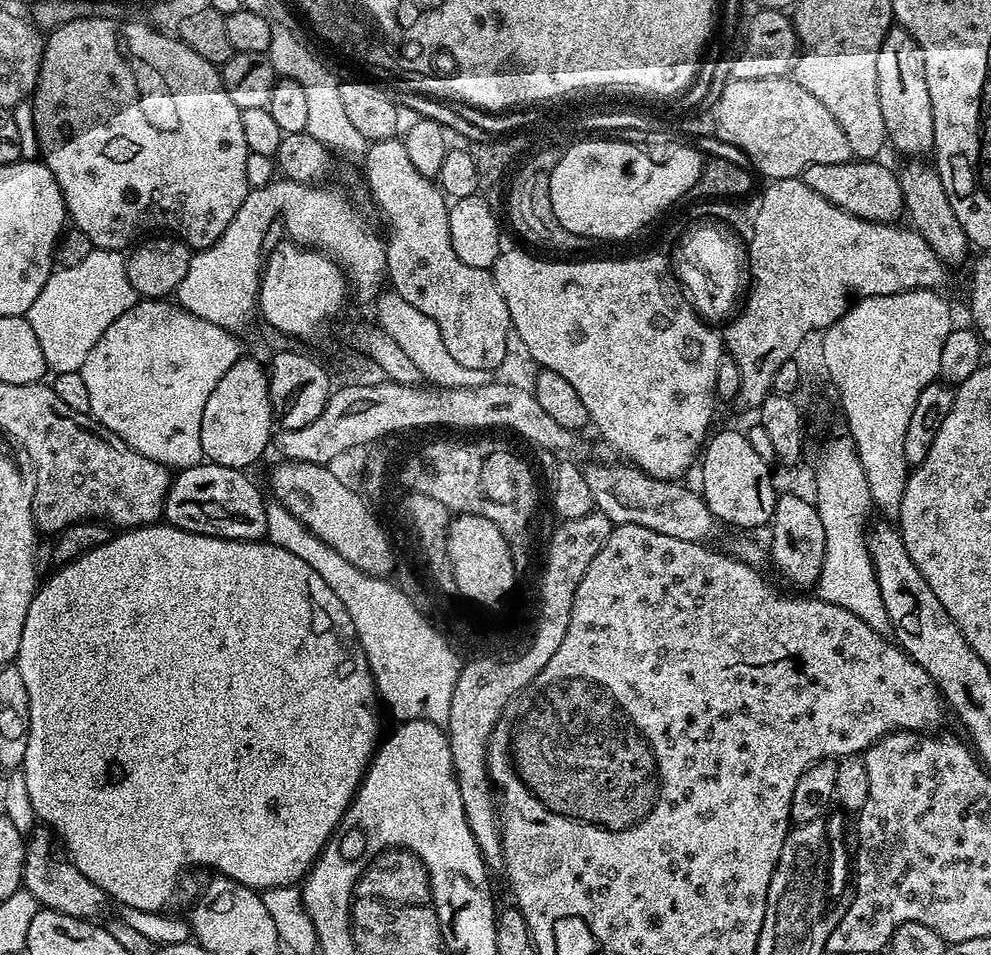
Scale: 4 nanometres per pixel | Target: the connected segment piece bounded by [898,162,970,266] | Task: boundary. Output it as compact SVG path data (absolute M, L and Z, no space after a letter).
M908 162L904 169L899 169L900 185L904 191L904 212L909 216L911 227L926 242L938 258L947 265L960 264L968 256L970 245L966 238L966 230L962 230L962 222L954 214L954 206L950 206L950 198L946 198L946 190L942 186L942 178L931 163Z

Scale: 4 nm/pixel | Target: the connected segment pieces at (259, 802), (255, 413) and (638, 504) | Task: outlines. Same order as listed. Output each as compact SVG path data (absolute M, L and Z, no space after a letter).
M157 522L157 523L155 523L155 524L147 524L147 525L146 525L146 526L142 526L142 527L141 527L141 528L130 528L130 529L127 529L127 530L124 530L124 531L121 531L121 532L120 532L120 533L119 533L119 534L116 534L116 535L113 535L113 537L112 537L112 539L110 539L110 540L108 540L108 541L107 541L107 542L105 542L105 544L103 544L103 545L102 545L102 546L98 546L98 547L97 547L97 548L95 548L95 549L94 549L94 550L90 550L90 551L89 551L89 552L87 552L87 553L86 553L86 554L82 554L82 556L81 556L81 557L80 557L80 558L78 558L78 559L77 559L77 560L69 560L69 561L67 561L67 562L64 562L64 563L61 563L61 564L60 564L60 565L59 565L59 567L57 567L57 568L56 568L56 569L55 569L55 571L53 571L53 572L52 572L52 573L51 573L51 575L49 575L49 576L48 576L48 577L47 577L47 579L45 579L45 580L44 580L44 581L43 581L43 583L41 583L41 584L40 584L40 585L39 585L39 587L37 587L37 589L36 589L36 593L35 593L35 594L34 594L34 598L33 598L33 599L32 599L32 601L31 601L31 602L30 602L30 610L26 610L26 622L25 622L25 623L24 623L24 625L23 625L23 626L22 626L22 642L21 642L21 643L20 643L20 645L19 645L19 646L18 646L18 654L17 654L17 655L16 655L16 659L15 659L15 661L14 661L14 666L15 666L15 667L16 667L16 669L17 669L17 670L19 670L19 672L20 672L20 673L21 673L21 674L22 674L22 682L26 682L26 694L27 694L27 695L28 695L28 705L29 705L29 706L30 706L30 726L29 726L29 727L28 727L28 741L27 741L27 742L26 742L26 758L25 758L25 759L24 759L24 766L23 766L23 769L22 769L22 771L23 771L23 773L24 773L24 777L25 777L25 778L26 778L26 791L27 791L27 792L29 792L29 794L30 794L30 806L34 806L34 814L35 814L35 815L36 815L36 819L37 819L37 821L39 821L39 823L40 823L40 824L41 824L41 825L47 825L47 826L49 826L49 828L50 828L50 829L51 829L51 831L52 831L52 832L53 832L53 833L55 833L55 835L56 835L56 836L57 836L57 837L58 837L58 835L60 835L60 840L61 840L61 842L62 842L62 843L64 843L64 848L65 848L65 850L66 850L66 851L68 851L68 853L66 853L66 856L67 856L67 859L68 859L68 860L69 860L69 861L71 861L71 863L72 863L72 864L73 864L73 865L74 865L74 866L75 866L75 867L76 867L76 868L77 868L77 869L78 869L78 870L80 870L80 871L81 871L81 872L82 872L82 874L84 874L84 875L85 875L85 876L86 876L86 877L87 877L87 878L90 878L90 882L94 882L94 886L98 886L98 887L100 887L100 888L101 888L101 890L103 890L103 891L104 891L104 892L105 892L105 894L106 894L106 896L107 896L107 897L108 897L108 898L111 898L111 899L112 899L112 900L113 900L113 901L114 901L114 899L116 899L116 900L117 900L117 902L118 902L118 903L120 903L120 906L123 906L123 907L124 907L124 908L133 908L133 909L134 909L134 910L150 910L150 911L151 911L151 912L164 912L164 911L165 911L165 909L167 909L167 907L166 907L166 906L167 906L167 904L168 904L168 903L170 903L170 902L171 902L171 900L172 900L172 895L174 895L174 894L175 894L175 892L176 892L176 879L178 879L178 878L179 878L179 876L180 876L180 875L182 875L182 874L183 874L183 872L184 872L184 871L186 871L186 870L187 870L187 868L216 868L216 869L212 869L212 870L215 870L215 871L216 871L216 872L217 872L217 873L219 873L219 875L221 875L221 876L228 876L228 877L230 877L230 878L231 878L231 879L232 879L232 880L236 880L236 881L237 881L237 882L238 882L238 883L240 883L240 884L244 884L244 885L245 885L245 886L247 886L247 887L250 887L250 888L252 888L252 889L255 889L255 890L265 890L265 889L269 889L269 888L274 888L274 887L286 887L286 886L288 886L288 885L295 885L295 884L296 884L296 883L297 883L297 882L300 882L300 881L303 881L303 879L304 879L304 877L305 877L305 876L307 876L307 875L308 875L308 872L309 872L309 871L310 871L310 869L311 869L311 868L312 868L312 863L313 863L313 862L315 862L315 861L316 861L316 860L317 860L317 859L318 859L318 858L319 858L319 857L320 857L320 851L322 851L322 849L324 849L324 847L325 847L325 846L327 846L327 845L328 845L328 839L330 839L330 838L331 838L331 837L332 837L332 834L333 834L333 832L335 832L335 831L336 831L336 827L337 827L337 826L338 826L338 825L340 825L340 822L341 822L341 820L343 820L343 819L344 819L344 811L345 811L345 810L346 810L346 809L347 809L347 808L348 808L348 807L349 807L349 806L350 806L350 802L351 802L351 801L352 801L352 799L353 799L353 798L354 798L354 797L355 797L355 796L356 796L356 791L357 791L357 790L358 790L358 789L360 789L360 783L361 783L361 782L362 782L362 778L363 778L363 777L364 777L364 771L365 771L365 770L367 770L367 768L368 768L368 762L369 762L369 760L371 760L371 759L372 759L372 757L373 757L373 755L374 755L374 753L375 753L375 751L376 751L376 749L377 749L377 747L378 747L378 735L377 735L377 736L376 736L376 704L377 704L377 708L378 708L378 697L377 697L377 694L376 694L376 683L374 683L374 681L372 681L372 671L371 671L371 670L370 670L370 666L369 666L369 665L368 665L368 663L367 663L367 662L366 662L366 654L365 654L365 653L364 653L364 651L363 651L363 650L362 650L362 646L361 646L361 645L360 645L360 643L359 643L359 642L358 642L358 638L357 638L357 637L356 637L356 631L355 631L355 630L354 630L354 622L350 622L350 614L346 614L346 606L342 606L342 602L338 602L338 598L337 598L337 597L336 597L336 595L334 595L334 590L330 590L330 586L326 586L326 582L322 582L322 577L320 577L320 575L319 575L319 574L318 574L318 570L310 570L310 566L306 566L306 562L302 562L302 558L298 558L298 557L297 557L297 556L295 556L295 555L294 555L294 554L290 554L290 550L282 550L282 546L274 546L274 545L273 545L273 544L270 544L270 543L267 543L267 542L265 542L265 541L264 541L264 540L263 540L263 539L258 539L258 540L223 540L223 539L222 539L222 538L218 538L218 537L217 537L217 536L203 536L203 535L202 535L202 534L194 534L194 533L193 533L193 532L187 532L187 531L186 531L186 530L182 530L182 529L181 529L181 528L175 528L175 526L173 526L173 524L170 524L170 523L167 523L167 522Z
M241 358L222 374L218 386L202 410L202 450L205 461L227 468L251 469L251 464L270 448L274 436L272 399L268 397L268 373L256 360Z
M619 463L592 464L584 468L590 494L594 494L595 511L601 512L607 523L613 526L646 526L646 530L658 530L658 534L667 534L669 538L682 538L686 542L707 541L707 536L718 528L716 517L695 487L687 488L684 482L675 480L659 480L647 476L641 468Z

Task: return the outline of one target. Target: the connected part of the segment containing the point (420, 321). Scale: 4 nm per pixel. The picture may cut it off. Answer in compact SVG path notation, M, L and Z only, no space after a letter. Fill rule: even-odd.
M391 290L381 292L374 301L375 308L375 323L382 330L386 330L386 334L390 334L394 342L398 342L400 349L413 360L414 366L418 366L421 377L425 381L429 380L429 385L440 388L477 388L493 383L493 373L486 370L470 370L470 366L461 366L454 362L450 350L446 350L446 342L442 342L442 334L438 334L434 318L426 318L426 314L422 314L422 310L417 310L415 306L410 306L410 302L402 298L402 294Z

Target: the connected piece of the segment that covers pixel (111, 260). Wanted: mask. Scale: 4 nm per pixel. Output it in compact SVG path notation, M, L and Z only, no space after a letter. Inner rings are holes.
M123 251L90 254L82 262L57 267L42 286L42 294L34 298L27 320L42 346L48 372L79 372L86 354L94 350L94 342L102 338L106 326L130 310L137 302L134 286L130 286L128 261Z

